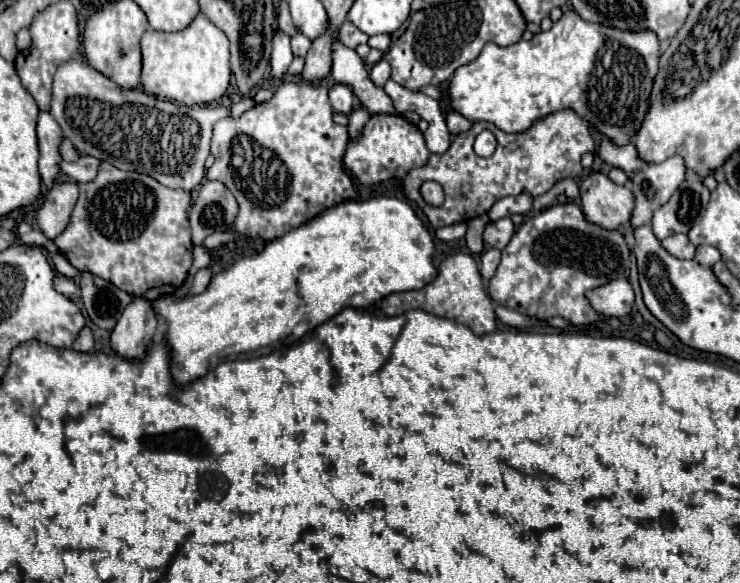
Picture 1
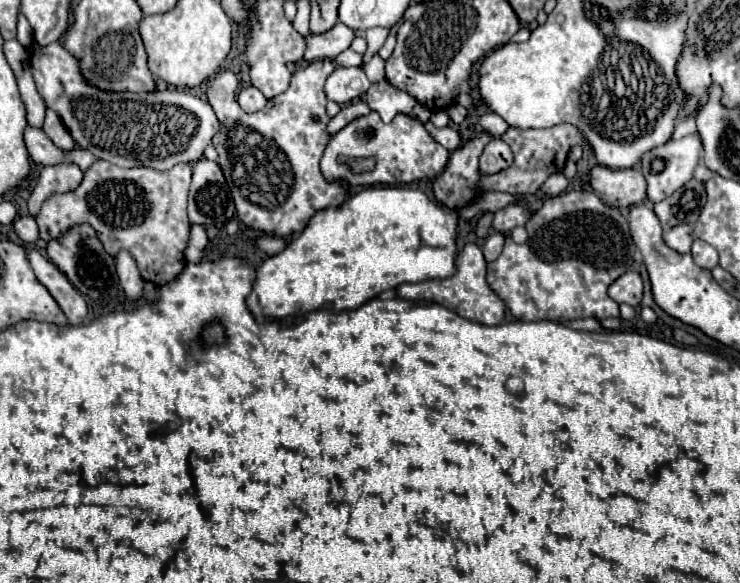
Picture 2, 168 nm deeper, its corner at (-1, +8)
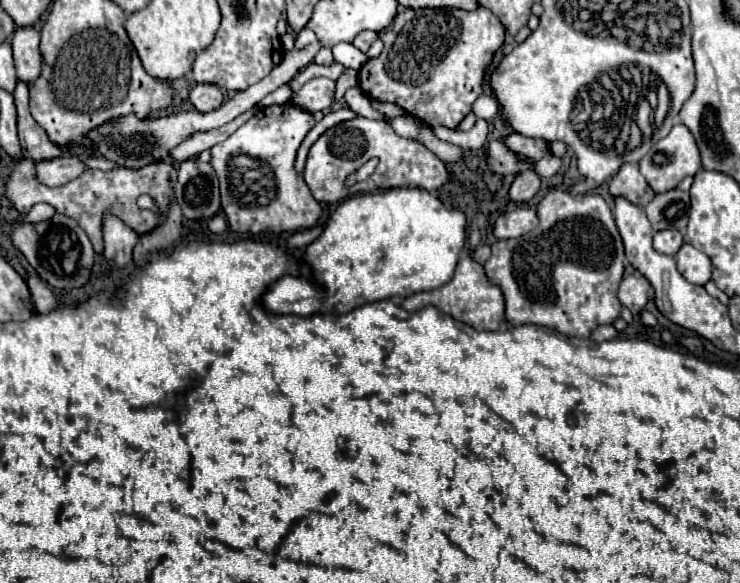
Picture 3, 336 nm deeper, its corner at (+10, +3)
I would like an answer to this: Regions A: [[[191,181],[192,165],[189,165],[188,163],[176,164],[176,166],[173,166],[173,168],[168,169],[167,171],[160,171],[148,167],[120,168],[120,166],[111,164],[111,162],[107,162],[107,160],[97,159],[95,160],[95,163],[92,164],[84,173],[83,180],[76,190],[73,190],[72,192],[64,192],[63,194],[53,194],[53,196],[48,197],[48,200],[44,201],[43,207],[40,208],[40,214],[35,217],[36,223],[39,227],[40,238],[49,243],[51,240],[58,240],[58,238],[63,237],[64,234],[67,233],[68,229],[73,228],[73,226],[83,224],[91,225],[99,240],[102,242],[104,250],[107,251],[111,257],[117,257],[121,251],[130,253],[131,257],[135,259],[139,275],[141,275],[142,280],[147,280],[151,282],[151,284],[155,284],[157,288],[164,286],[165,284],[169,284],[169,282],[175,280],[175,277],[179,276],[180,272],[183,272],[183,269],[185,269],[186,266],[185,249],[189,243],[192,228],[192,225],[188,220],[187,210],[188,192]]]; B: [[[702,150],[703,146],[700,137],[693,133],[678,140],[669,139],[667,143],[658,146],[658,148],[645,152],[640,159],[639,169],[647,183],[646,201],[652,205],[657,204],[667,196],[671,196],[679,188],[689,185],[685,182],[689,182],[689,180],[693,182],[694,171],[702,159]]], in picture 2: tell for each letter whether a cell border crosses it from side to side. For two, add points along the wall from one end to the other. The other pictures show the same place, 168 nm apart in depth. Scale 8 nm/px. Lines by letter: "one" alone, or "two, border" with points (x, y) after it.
A: one
B: one

